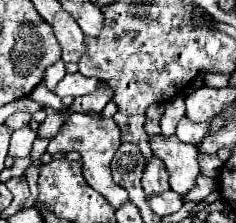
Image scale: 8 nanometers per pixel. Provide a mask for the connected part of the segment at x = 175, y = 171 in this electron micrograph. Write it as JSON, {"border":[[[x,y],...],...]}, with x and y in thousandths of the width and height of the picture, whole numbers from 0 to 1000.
{"border":[[[682,605],[631,614],[648,686],[691,713],[725,848],[750,865],[801,865],[826,839],[843,794],[843,722],[835,722],[835,659],[758,632],[742,605],[716,623],[682,623]]]}

